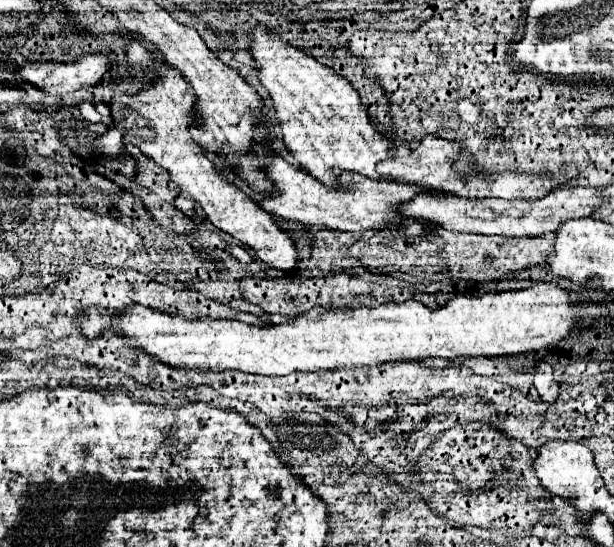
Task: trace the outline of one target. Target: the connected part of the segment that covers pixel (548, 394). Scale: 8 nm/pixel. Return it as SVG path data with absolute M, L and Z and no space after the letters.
M540 361L536 365L536 373L534 373L534 387L538 389L542 401L554 401L558 397L558 383L554 379L552 373L552 365L546 361Z

